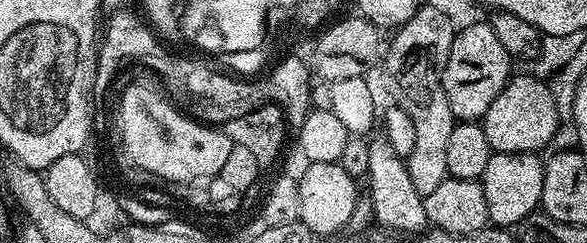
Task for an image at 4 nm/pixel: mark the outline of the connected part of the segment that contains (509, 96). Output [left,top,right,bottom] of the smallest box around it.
[481,75,560,152]

